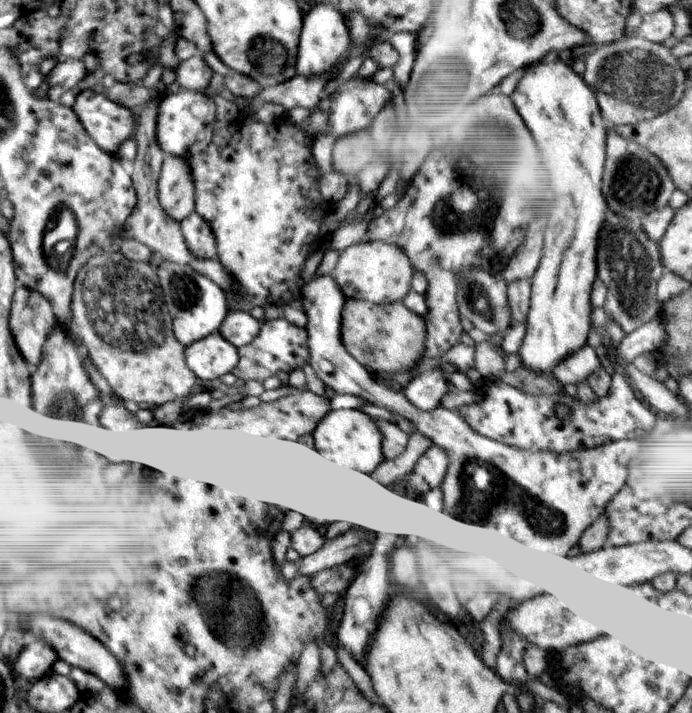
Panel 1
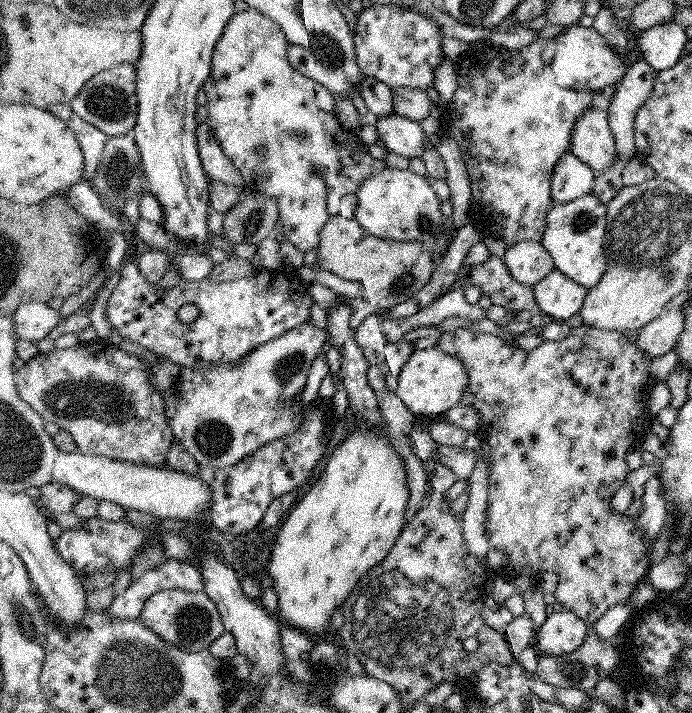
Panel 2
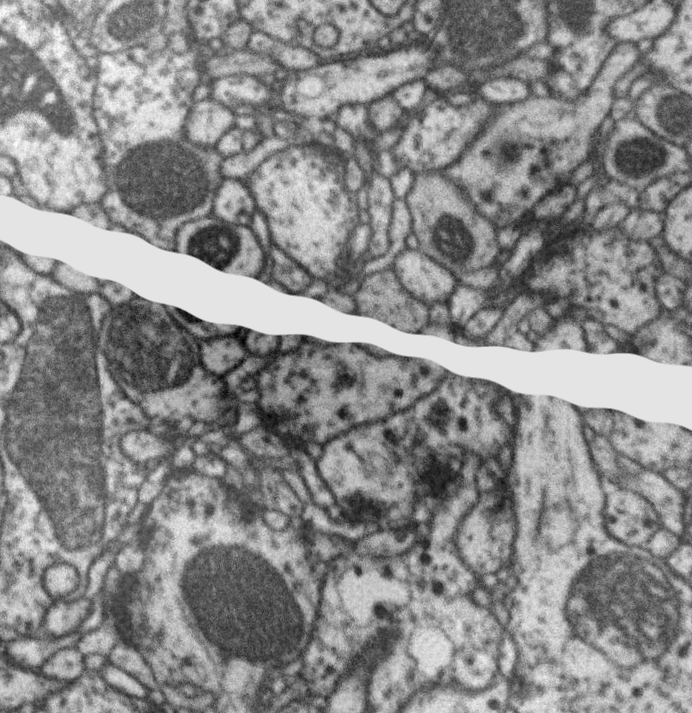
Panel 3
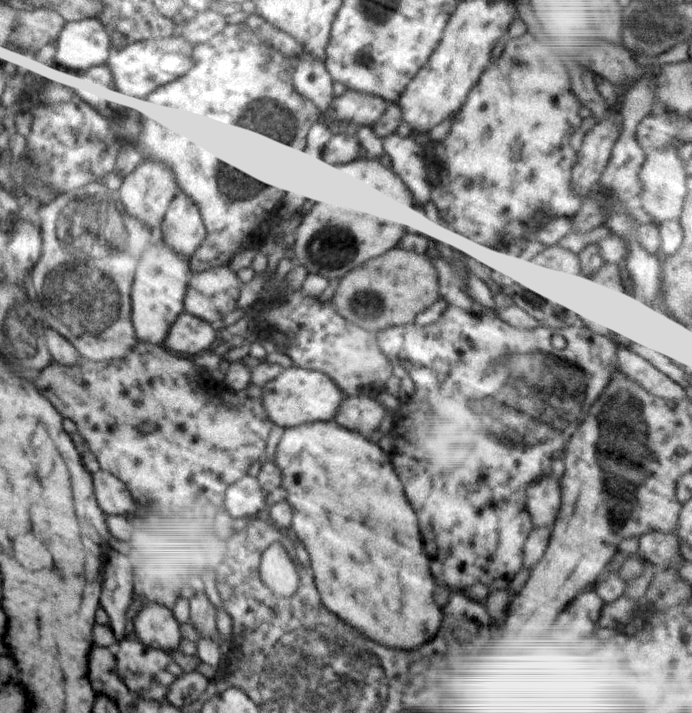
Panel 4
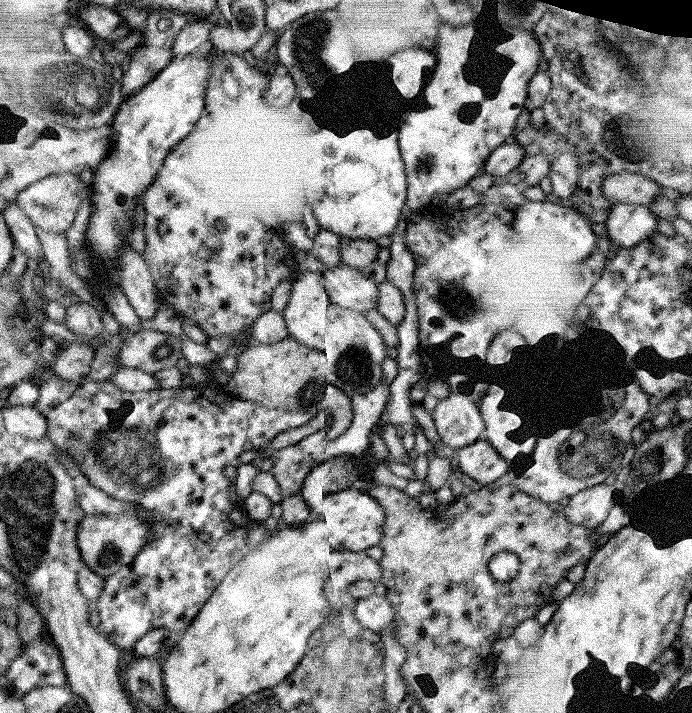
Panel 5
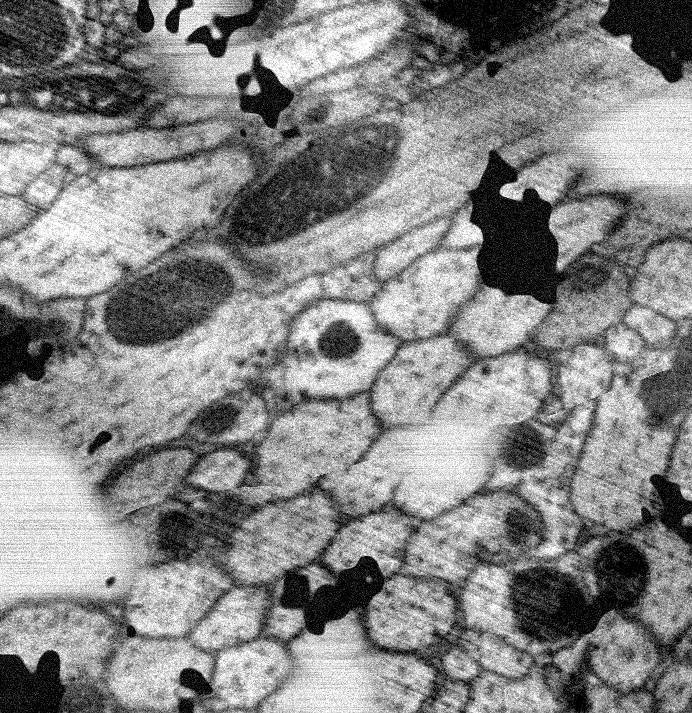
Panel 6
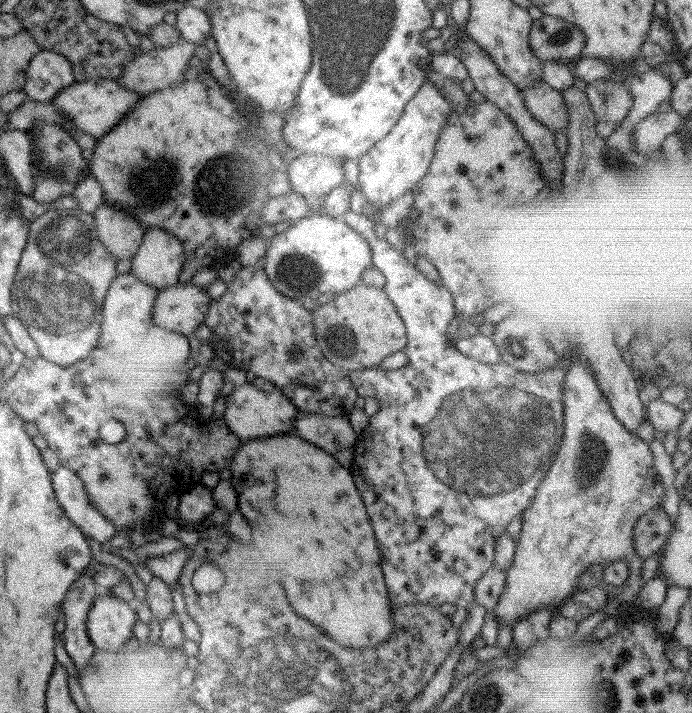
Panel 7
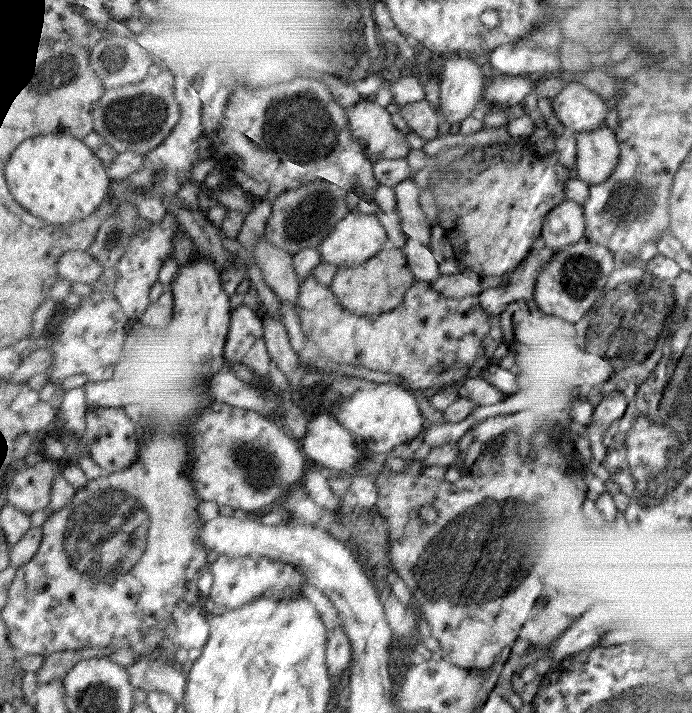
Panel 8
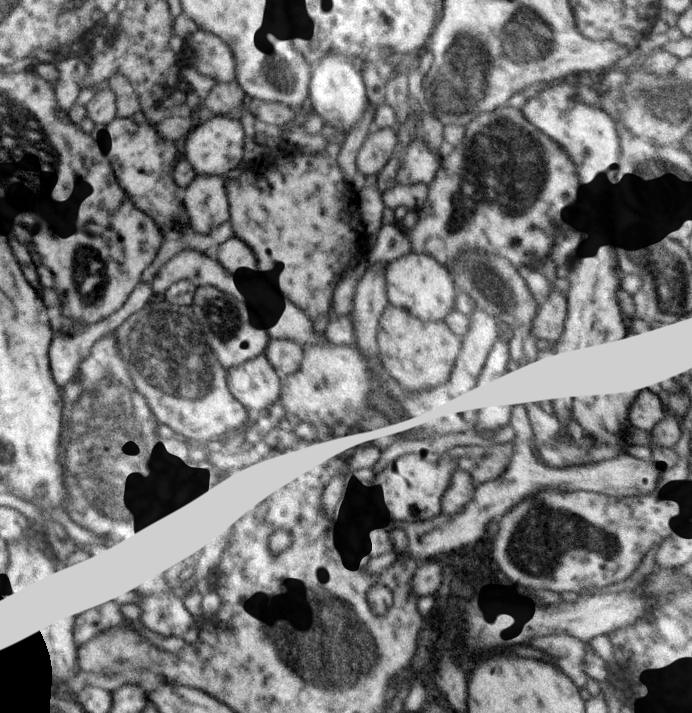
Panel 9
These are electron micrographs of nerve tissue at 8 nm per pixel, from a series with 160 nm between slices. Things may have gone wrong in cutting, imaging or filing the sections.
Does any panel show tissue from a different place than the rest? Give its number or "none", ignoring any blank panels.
6

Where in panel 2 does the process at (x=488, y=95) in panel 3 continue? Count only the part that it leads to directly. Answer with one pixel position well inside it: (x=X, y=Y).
(x=178, y=38)

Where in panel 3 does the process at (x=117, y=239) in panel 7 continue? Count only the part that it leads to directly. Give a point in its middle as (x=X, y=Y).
(x=210, y=120)

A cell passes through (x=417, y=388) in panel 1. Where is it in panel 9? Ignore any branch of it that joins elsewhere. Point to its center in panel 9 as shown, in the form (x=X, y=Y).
(x=496, y=413)

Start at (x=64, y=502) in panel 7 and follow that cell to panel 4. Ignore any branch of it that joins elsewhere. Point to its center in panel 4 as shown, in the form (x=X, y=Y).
(x=113, y=495)

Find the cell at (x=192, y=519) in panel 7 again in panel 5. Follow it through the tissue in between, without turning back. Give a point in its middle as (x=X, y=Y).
(x=374, y=614)

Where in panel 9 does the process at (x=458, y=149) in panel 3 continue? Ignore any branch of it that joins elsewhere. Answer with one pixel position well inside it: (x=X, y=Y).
(x=420, y=164)

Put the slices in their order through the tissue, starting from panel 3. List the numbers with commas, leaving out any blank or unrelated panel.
3, 8, 9, 1, 2, 5, 4, 7

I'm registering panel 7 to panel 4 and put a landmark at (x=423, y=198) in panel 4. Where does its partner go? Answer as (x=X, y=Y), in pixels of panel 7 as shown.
(x=390, y=251)

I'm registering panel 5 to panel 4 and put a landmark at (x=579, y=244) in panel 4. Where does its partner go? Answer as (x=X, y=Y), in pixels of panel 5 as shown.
(x=119, y=322)

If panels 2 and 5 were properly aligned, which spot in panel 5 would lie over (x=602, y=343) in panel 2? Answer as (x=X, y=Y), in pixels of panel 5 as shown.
(x=507, y=511)

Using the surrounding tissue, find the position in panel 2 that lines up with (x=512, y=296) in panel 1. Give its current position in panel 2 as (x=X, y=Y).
(x=233, y=203)

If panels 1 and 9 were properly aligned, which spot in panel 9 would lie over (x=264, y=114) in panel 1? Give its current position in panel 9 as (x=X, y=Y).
(x=276, y=134)

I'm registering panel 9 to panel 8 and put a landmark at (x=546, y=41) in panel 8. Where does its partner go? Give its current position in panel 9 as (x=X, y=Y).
(x=269, y=72)

